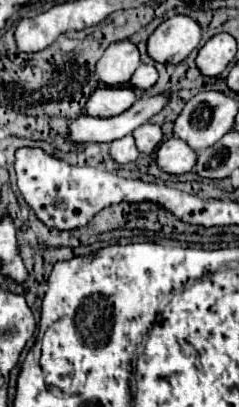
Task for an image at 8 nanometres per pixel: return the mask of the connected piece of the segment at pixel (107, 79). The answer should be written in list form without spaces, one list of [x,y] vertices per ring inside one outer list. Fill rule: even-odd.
[[[124,39],[112,43],[104,51],[96,65],[96,73],[106,85],[126,85],[140,65],[142,59],[138,47],[130,39]]]

